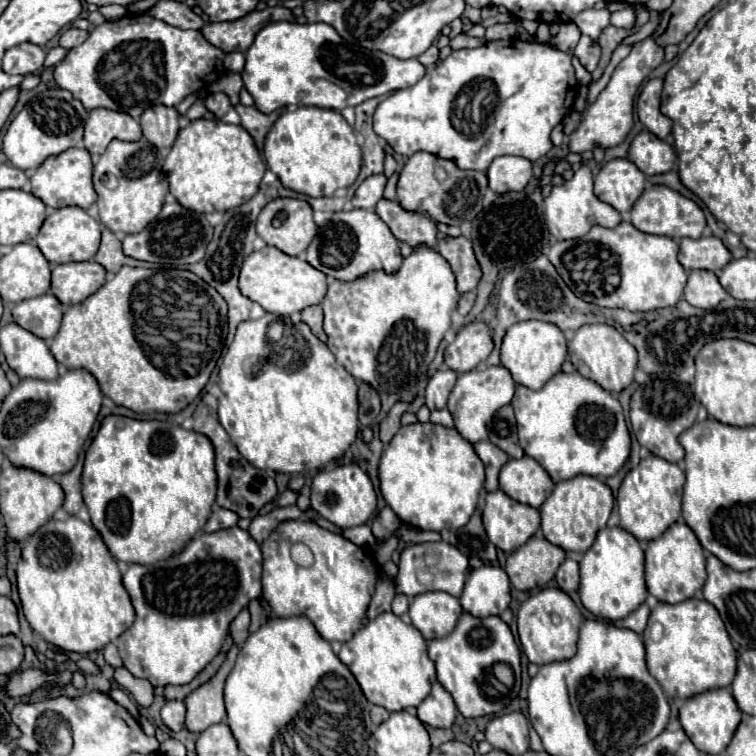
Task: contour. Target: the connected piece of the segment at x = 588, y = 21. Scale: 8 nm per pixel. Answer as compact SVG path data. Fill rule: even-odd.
M589 8L583 10L577 18L575 24L579 26L582 34L586 34L596 40L605 26L609 26L609 10L607 8Z

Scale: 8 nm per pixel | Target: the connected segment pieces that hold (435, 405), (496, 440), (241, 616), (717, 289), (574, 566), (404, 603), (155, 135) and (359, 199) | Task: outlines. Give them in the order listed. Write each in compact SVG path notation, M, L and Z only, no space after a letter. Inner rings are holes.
M449 368L437 370L431 376L427 392L425 392L425 398L427 398L425 404L429 410L443 410L447 406L447 398L451 394L451 388L455 386L455 380L457 380L457 374L451 372Z
M503 406L493 416L493 420L489 424L489 440L495 446L499 446L503 452L507 452L507 456L511 456L511 458L523 456L523 450L517 440L517 424L515 424L515 416L513 416L511 406Z
M243 608L235 616L235 620L231 622L231 636L233 636L233 640L235 640L237 646L241 646L247 640L247 636L249 636L247 630L249 630L249 610Z
M695 270L689 274L689 282L685 286L685 300L697 308L715 308L727 292L719 284L717 276L707 270Z
M565 560L555 576L557 584L565 592L575 592L579 588L579 564L573 560Z
M403 594L395 596L395 598L393 598L393 602L391 602L391 610L393 610L393 614L397 614L397 616L405 614L405 612L409 610L409 598L407 598L407 596L403 596Z
M163 104L151 106L141 116L141 128L155 148L169 148L179 134L179 112Z
M379 174L379 176L371 176L371 180L365 180L365 182L357 188L355 196L351 198L351 204L353 204L355 208L373 210L375 204L383 198L385 182L387 182L387 178L385 178L383 174Z

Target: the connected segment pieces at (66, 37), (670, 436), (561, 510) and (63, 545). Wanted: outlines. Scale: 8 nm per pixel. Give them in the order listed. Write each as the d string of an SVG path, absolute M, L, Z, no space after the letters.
M69 28L61 34L59 38L59 46L61 48L73 48L73 46L79 46L83 44L83 40L87 40L87 32L85 30L77 30L77 28Z
M655 374L645 386L639 386L631 396L631 428L639 444L649 448L655 456L667 462L679 462L683 460L685 450L677 442L677 438L695 422L697 410L699 404L689 384L681 382L675 374Z
M575 476L571 480L563 480L555 484L555 490L541 506L541 530L543 536L563 548L565 552L587 552L595 542L597 532L607 524L609 514L613 510L613 494L611 488L605 486L595 476Z
M69 516L67 520L49 520L43 528L39 528L23 542L16 580L27 622L37 634L41 634L49 644L63 652L89 654L93 650L101 650L109 642L117 640L135 620L135 610L131 606L127 590L121 584L121 574L115 558L109 554L99 532L91 524L85 524L75 516Z

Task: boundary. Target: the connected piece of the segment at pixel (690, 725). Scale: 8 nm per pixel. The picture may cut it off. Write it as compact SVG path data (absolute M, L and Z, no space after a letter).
M717 688L717 690L707 690L703 694L687 698L685 704L679 708L679 722L697 750L701 750L703 754L721 754L721 748L723 750L727 748L735 728L741 722L741 712L731 692L725 688Z

